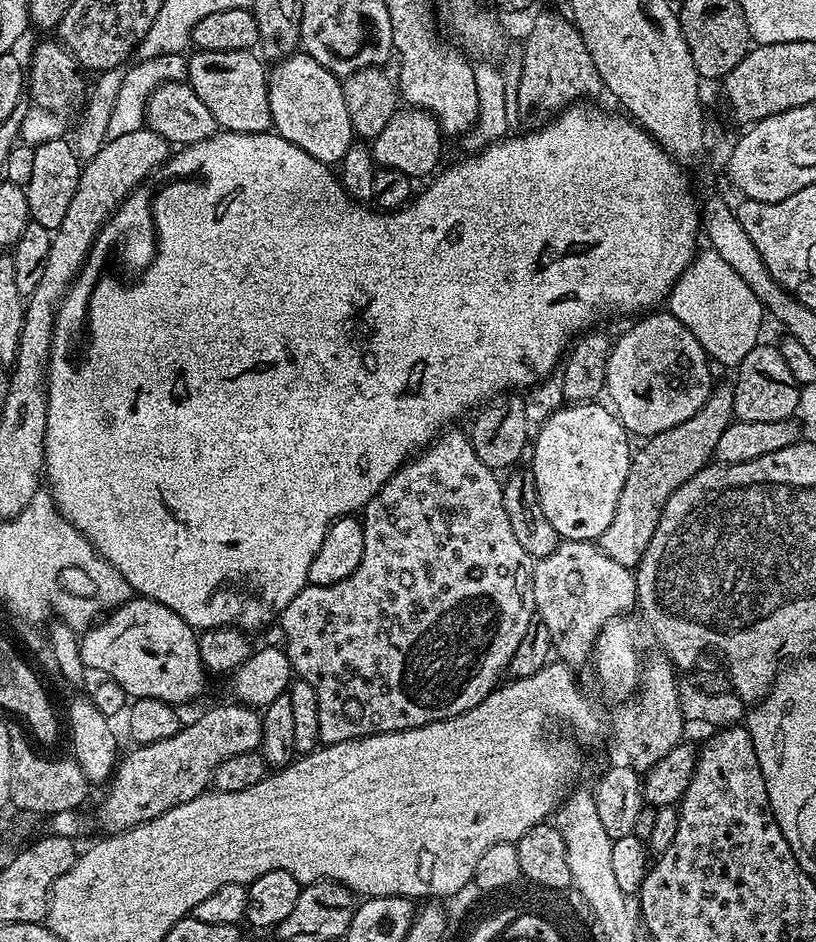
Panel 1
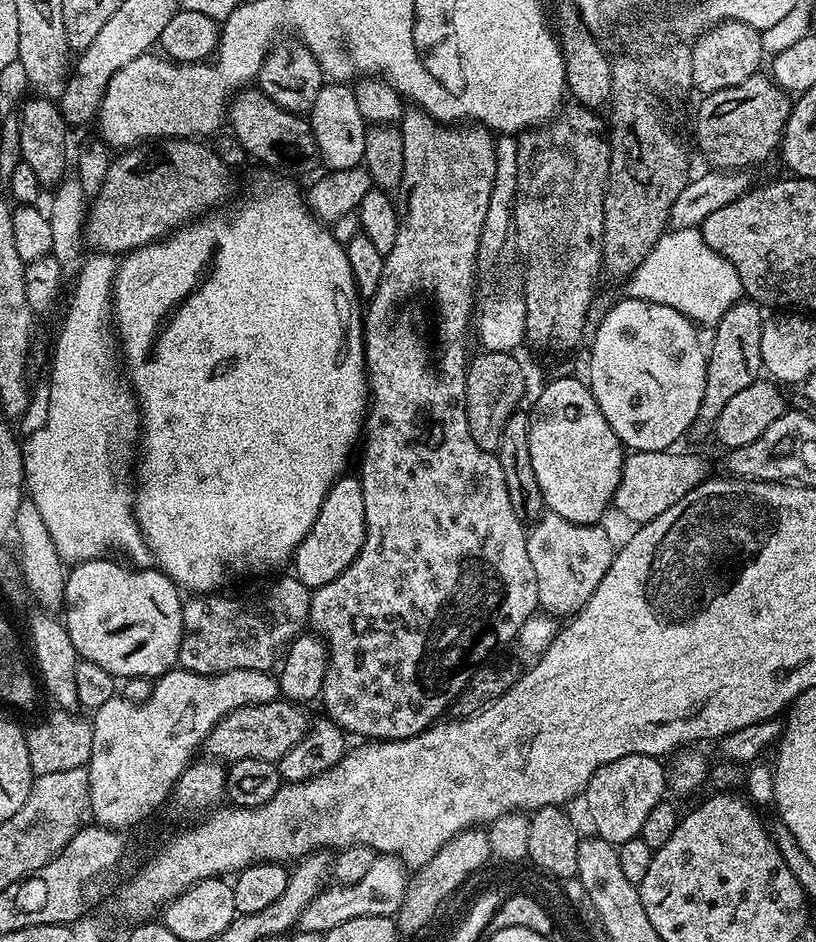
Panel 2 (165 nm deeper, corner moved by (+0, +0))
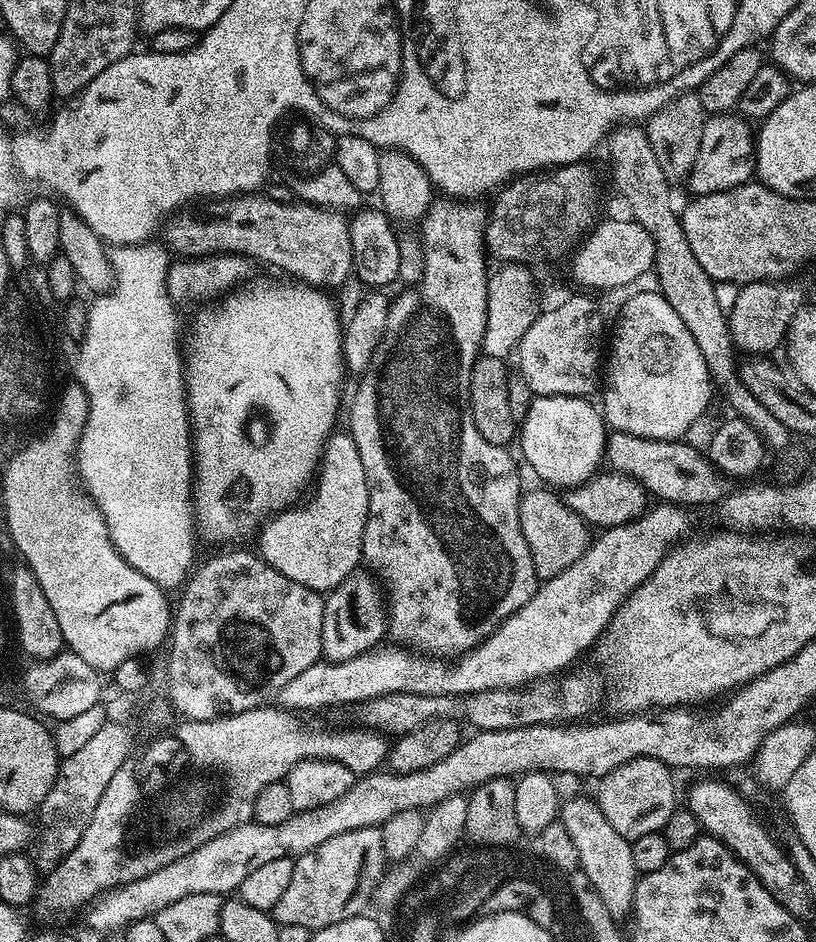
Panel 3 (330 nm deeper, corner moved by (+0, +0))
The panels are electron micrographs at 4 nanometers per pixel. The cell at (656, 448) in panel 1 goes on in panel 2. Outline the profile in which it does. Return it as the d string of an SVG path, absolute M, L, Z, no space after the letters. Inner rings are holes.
M742 298L722 316L714 326L712 348L707 349L706 390L702 398L700 415L696 417L695 431L704 432L715 425L722 406L734 398L734 394L746 390L756 380L761 379L764 367L762 360L762 332L766 321L761 305Z

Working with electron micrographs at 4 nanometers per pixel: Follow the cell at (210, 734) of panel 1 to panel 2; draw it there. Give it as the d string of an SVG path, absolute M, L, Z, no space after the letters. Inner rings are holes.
M272 700L269 704L248 704L226 714L210 730L206 741L207 755L217 762L231 762L242 758L262 758L278 762L308 733L310 721L303 707L291 700Z

